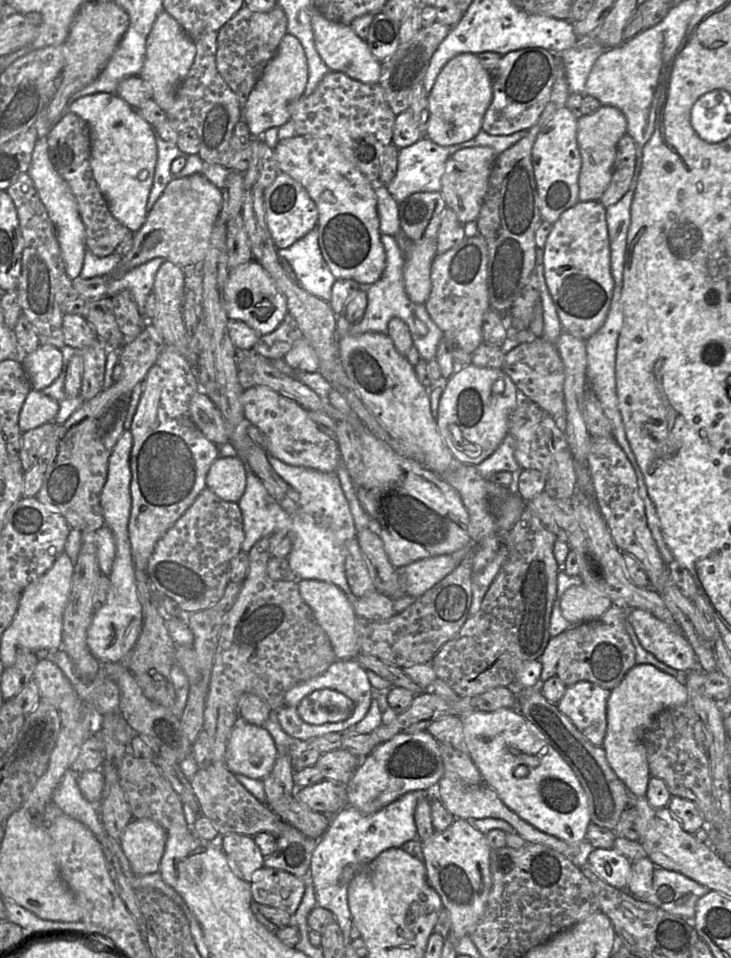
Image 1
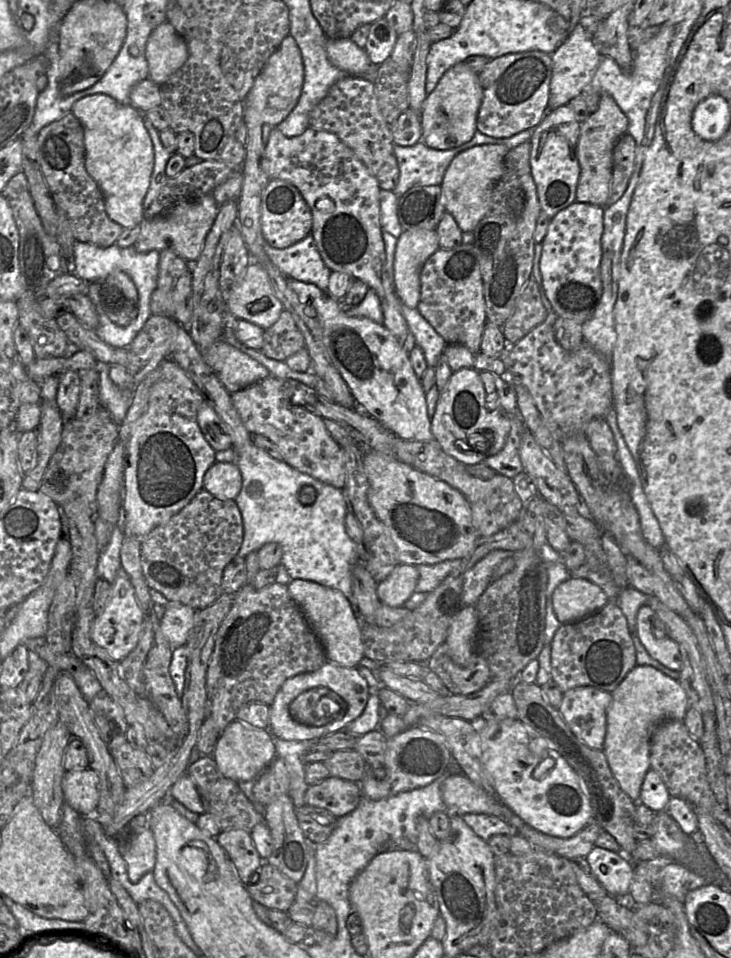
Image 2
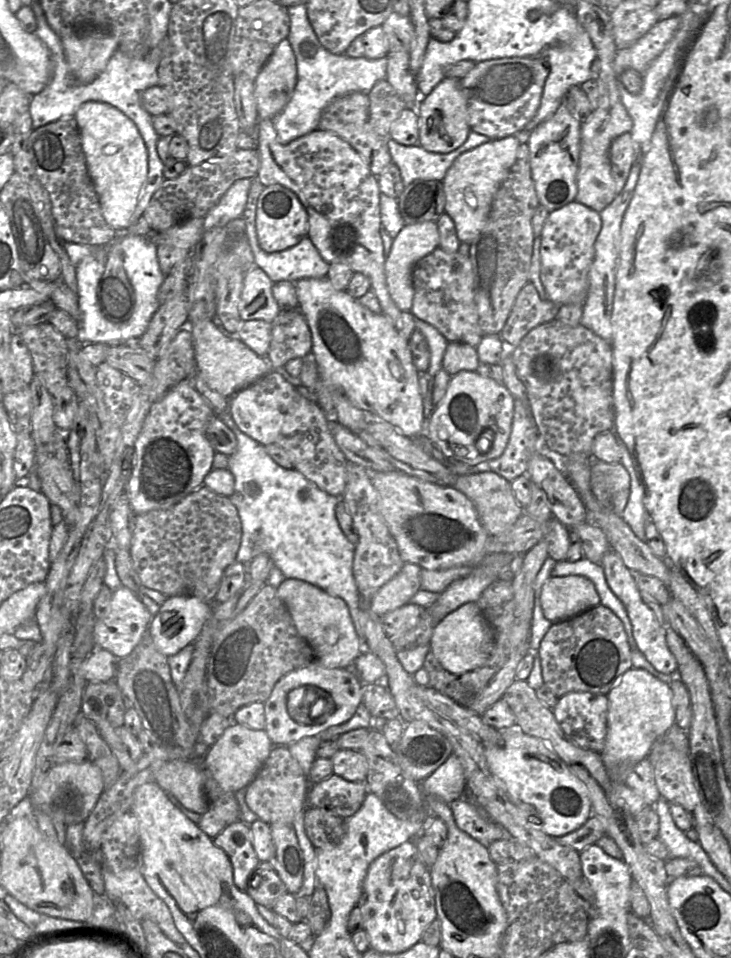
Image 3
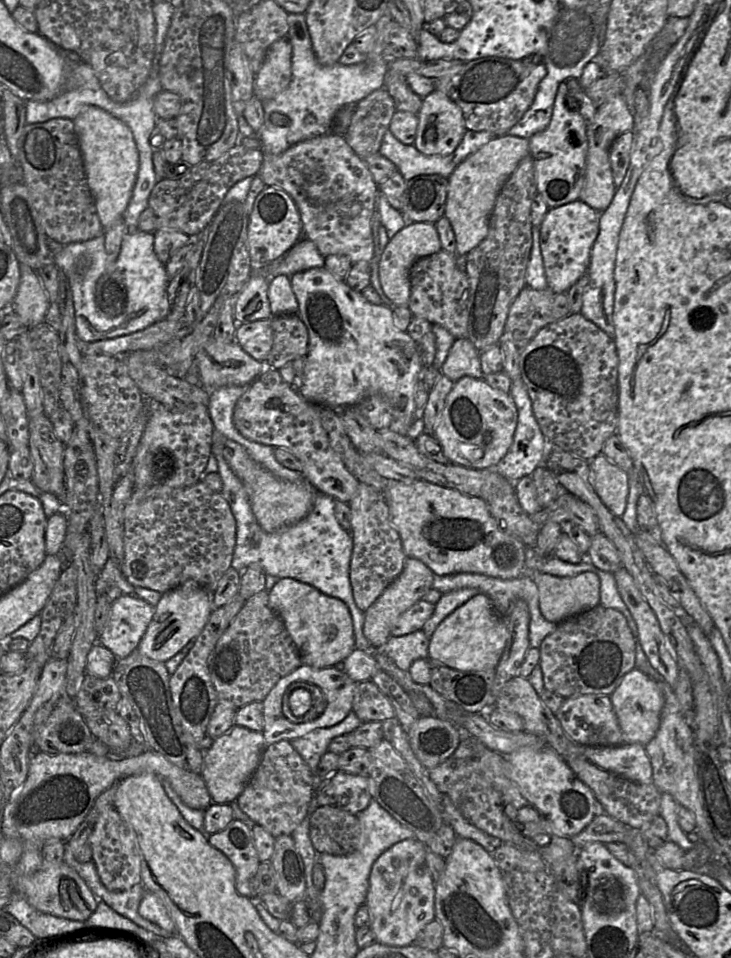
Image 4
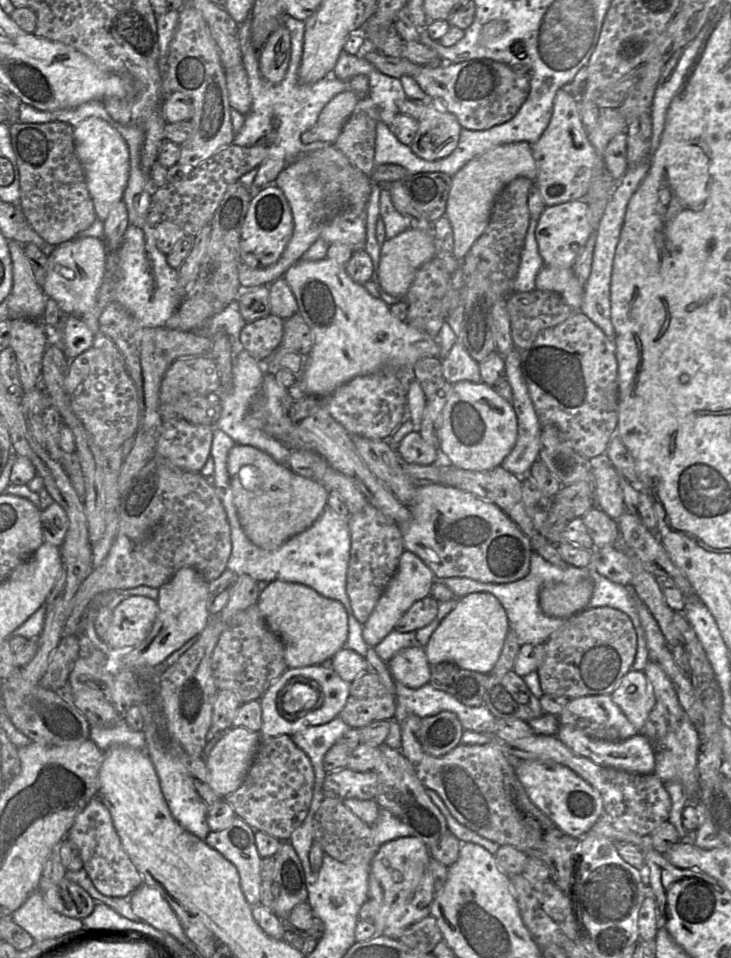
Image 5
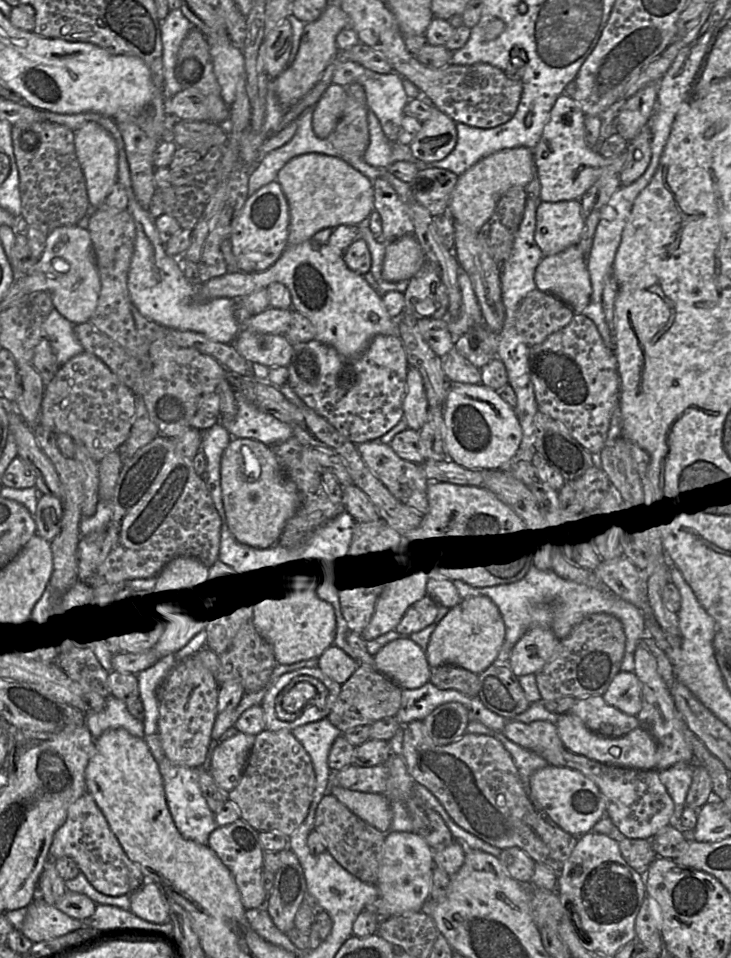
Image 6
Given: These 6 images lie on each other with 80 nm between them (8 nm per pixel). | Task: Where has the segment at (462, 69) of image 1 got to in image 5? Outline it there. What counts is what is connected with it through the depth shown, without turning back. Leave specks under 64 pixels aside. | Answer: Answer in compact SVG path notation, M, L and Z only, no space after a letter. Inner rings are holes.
M427 98L425 110L418 121L419 128L409 145L418 157L435 161L455 150L462 129L455 115Z

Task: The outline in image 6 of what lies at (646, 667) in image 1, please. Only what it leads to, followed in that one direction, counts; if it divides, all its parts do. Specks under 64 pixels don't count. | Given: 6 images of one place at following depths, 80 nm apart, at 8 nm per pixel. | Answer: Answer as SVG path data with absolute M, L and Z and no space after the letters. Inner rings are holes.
M620 671L602 697L607 704L630 716L637 716L642 708L641 684L634 672Z

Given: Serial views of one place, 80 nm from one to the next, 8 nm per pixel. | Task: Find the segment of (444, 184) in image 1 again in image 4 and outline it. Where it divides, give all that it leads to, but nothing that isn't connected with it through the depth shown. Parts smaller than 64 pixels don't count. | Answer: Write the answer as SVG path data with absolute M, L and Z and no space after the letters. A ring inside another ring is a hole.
M503 134L496 136L476 152L469 155L448 177L449 184L444 215L449 219L455 234L457 255L467 255L487 236L490 217L500 189L520 161L528 155L530 155L529 139Z

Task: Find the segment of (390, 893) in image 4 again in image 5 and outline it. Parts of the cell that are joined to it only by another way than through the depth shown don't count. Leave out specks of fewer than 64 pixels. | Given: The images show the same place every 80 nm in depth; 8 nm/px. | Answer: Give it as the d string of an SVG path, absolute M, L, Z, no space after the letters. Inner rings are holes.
M415 836L400 837L382 844L370 864L369 899L375 903L373 924L377 934L397 940L401 931L431 915L434 899L429 847Z

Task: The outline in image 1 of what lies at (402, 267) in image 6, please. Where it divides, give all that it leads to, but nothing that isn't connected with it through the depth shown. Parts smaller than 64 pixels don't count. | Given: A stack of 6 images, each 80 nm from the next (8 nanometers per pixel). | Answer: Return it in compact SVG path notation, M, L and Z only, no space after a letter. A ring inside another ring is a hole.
M437 239L413 241L412 252L404 264L404 285L408 298L416 304L425 304L431 293L431 265L437 255Z

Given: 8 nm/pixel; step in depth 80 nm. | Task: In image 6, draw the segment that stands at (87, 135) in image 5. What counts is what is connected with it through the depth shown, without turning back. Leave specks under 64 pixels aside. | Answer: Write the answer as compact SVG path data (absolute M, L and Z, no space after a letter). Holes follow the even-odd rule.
M88 122L74 135L75 152L85 178L89 204L100 207L118 180L115 140L96 122Z

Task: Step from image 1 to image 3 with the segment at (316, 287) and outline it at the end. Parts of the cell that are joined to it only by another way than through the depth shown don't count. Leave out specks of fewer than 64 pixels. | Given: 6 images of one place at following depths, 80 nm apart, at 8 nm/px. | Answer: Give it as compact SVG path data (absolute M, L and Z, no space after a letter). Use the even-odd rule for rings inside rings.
M257 176L251 179L247 203L243 216L241 217L246 223L246 232L254 257L254 266L262 269L274 283L280 281L297 282L301 279L326 278L329 271L329 264L321 257L309 237L304 237L296 246L281 252L267 253L262 250L258 242L255 224L257 201L264 188L265 186L259 181Z

